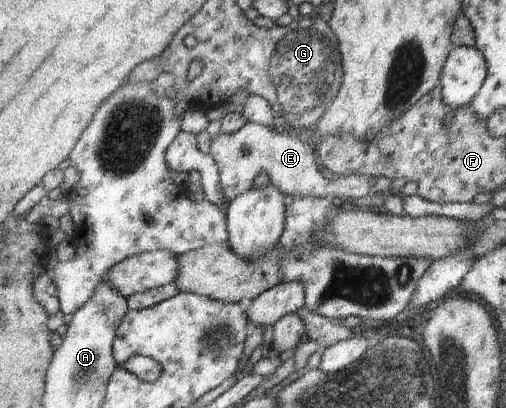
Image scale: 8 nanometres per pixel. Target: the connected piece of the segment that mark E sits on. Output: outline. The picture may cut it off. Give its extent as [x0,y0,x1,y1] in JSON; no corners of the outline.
[209,122,377,202]

